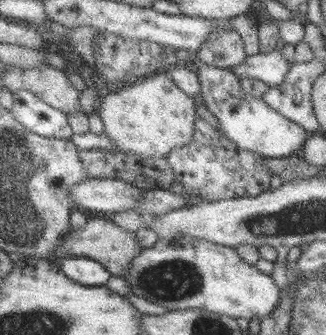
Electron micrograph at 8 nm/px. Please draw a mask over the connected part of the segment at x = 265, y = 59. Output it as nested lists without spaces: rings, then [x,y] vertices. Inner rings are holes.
[[[273,50],[247,56],[241,64],[230,67],[230,70],[236,74],[237,79],[254,79],[257,85],[266,88],[283,81],[290,67],[281,50]]]

